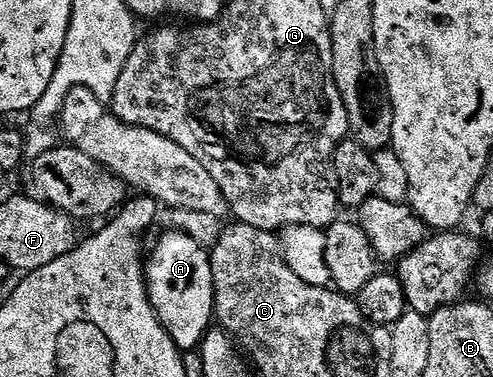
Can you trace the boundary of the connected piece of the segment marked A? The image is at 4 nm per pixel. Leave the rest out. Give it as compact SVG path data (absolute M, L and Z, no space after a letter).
M178 231L167 233L146 254L145 276L153 311L173 343L180 351L198 350L215 316L215 288L208 250L189 235Z

